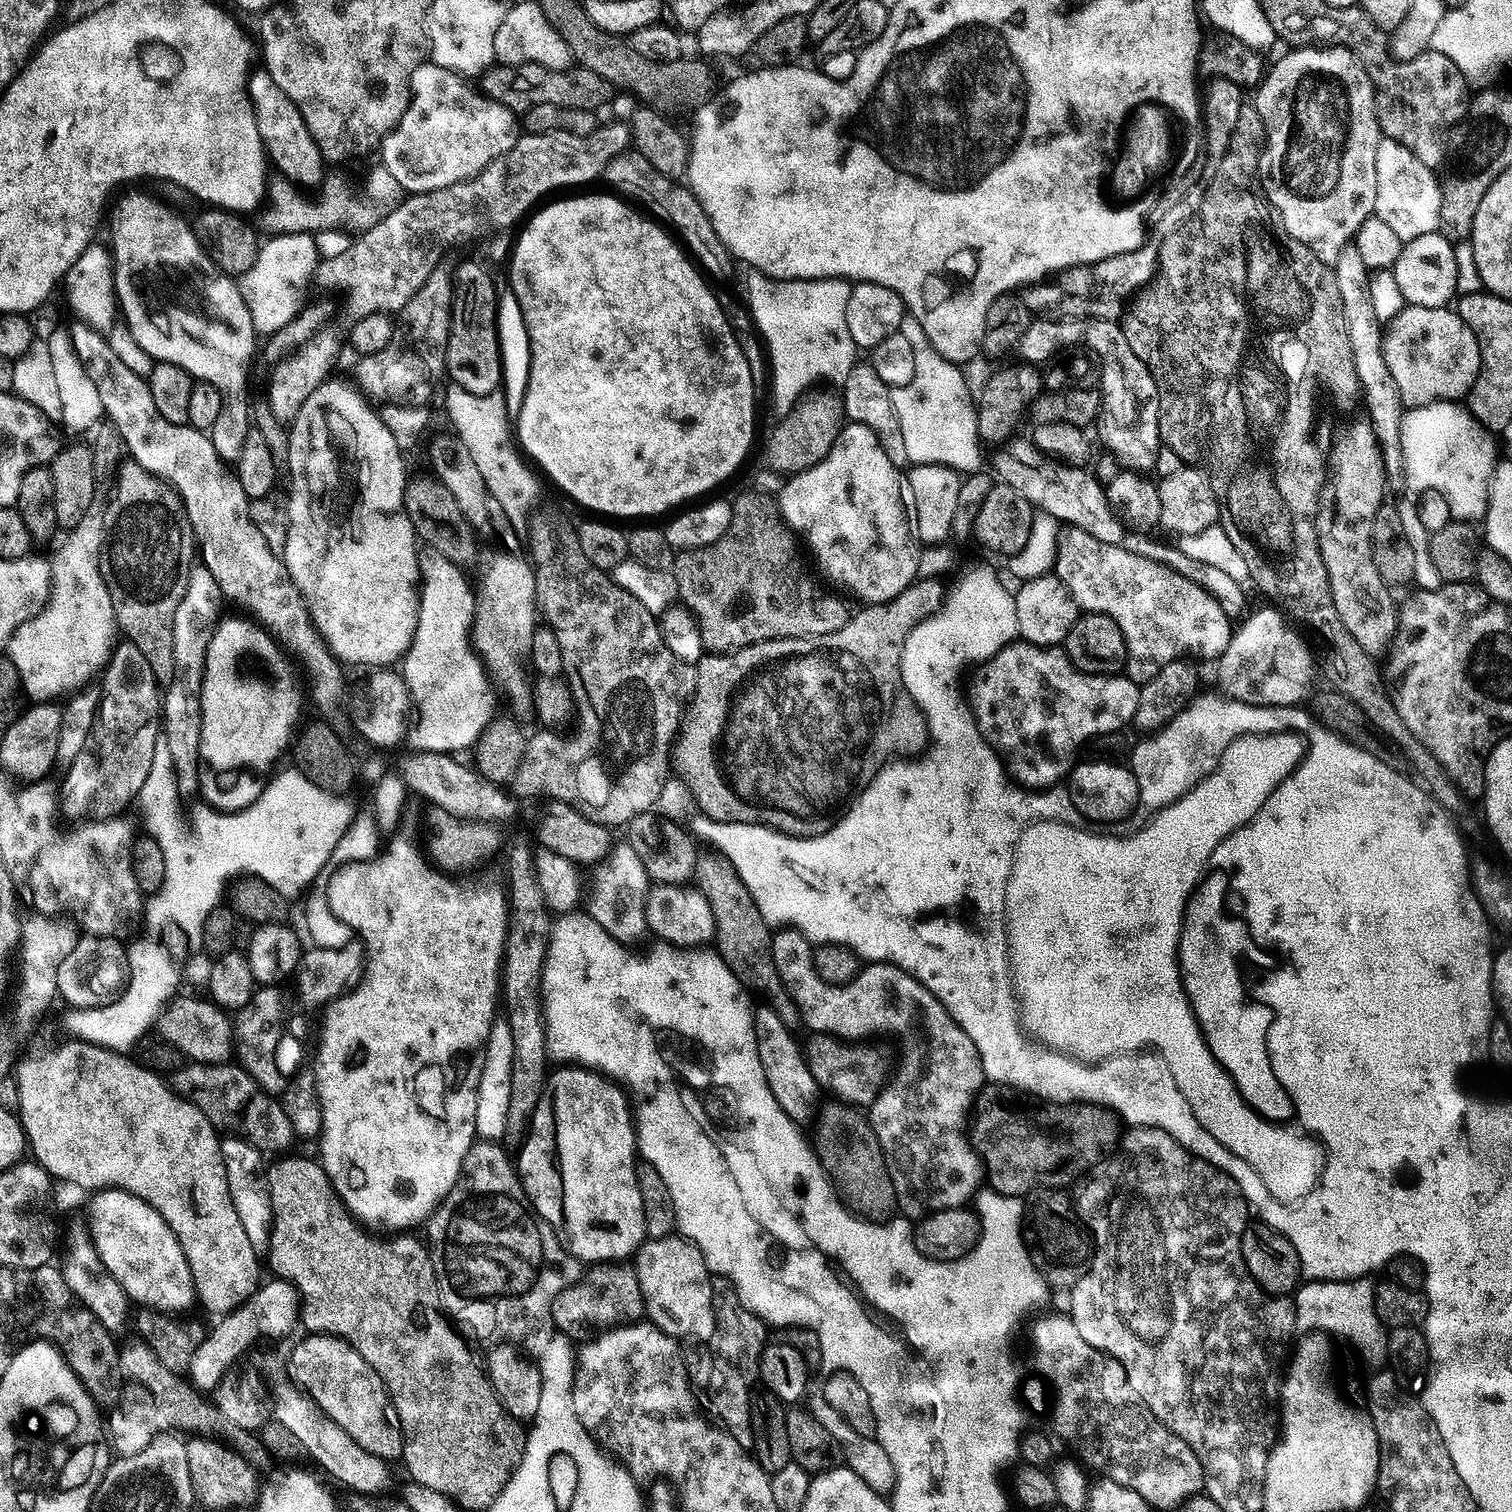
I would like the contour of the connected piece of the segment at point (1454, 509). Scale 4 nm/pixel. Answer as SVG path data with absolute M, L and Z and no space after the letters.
M1440 400L1437 404L1409 408L1400 417L1403 475L1406 480L1408 476L1416 490L1438 490L1450 505L1453 521L1483 521L1490 478L1498 463L1498 444L1492 440L1493 433L1479 424L1463 403Z

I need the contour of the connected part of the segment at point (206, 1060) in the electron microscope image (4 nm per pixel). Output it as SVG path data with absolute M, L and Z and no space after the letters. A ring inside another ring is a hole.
M177 995L169 1000L160 1014L158 1034L173 1044L189 1061L197 1064L226 1064L233 1059L236 1047L234 1020L225 1009L211 999L199 1000L196 996Z

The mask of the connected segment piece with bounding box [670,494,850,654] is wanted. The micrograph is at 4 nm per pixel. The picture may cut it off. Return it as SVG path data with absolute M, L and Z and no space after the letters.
M768 494L751 495L752 496L746 497L745 500L735 501L730 526L726 530L726 534L722 534L722 538L718 538L718 542L714 542L710 546L695 548L689 552L679 553L679 555L673 559L670 569L670 571L676 575L678 590L680 591L680 600L683 606L688 608L696 617L698 637L700 636L701 642L708 647L705 649L712 654L734 652L737 648L745 648L751 644L766 642L767 640L789 640L790 638L810 638L811 636L821 636L822 634L834 634L834 630L842 630L842 626L847 622L850 615L850 608L847 608L838 597L831 596L828 592L823 592L823 590L808 577L808 572L804 569L803 562L800 561L800 552L796 549L796 544L798 545L797 537L781 520L773 497Z

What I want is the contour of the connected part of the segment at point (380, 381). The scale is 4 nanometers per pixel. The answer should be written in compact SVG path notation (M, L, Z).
M435 268L430 278L406 302L395 321L386 350L361 356L355 362L355 383L373 401L395 402L397 405L421 405L432 392L432 383L445 375L444 346L448 340L448 322L452 305L452 280L449 269Z

